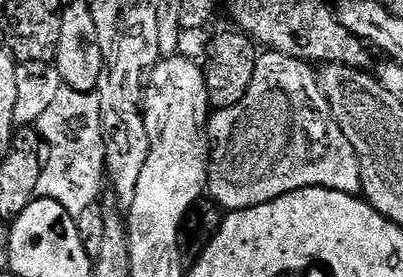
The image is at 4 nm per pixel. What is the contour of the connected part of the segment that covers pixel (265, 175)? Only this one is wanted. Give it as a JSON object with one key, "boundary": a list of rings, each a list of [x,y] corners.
{"boundary":[[[276,51],[260,54],[255,60],[253,81],[241,102],[234,107],[218,108],[208,118],[205,138],[209,144],[206,198],[224,212],[240,211],[273,201],[277,197],[300,191],[306,187],[324,187],[334,191],[360,190],[359,162],[350,153],[344,155],[307,155],[307,139],[315,139],[319,131],[307,127],[307,82],[312,82],[313,71],[302,59],[292,59]]]}

